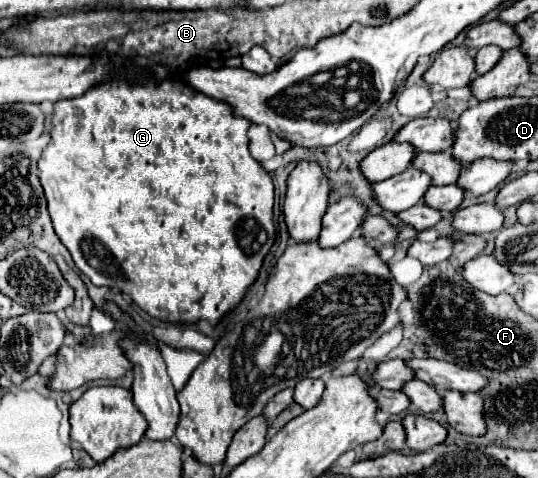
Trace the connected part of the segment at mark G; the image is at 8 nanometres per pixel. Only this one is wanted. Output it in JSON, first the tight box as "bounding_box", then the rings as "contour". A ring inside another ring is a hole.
{"bounding_box":[38,70,274,326],"contour":[[[142,70],[136,72],[140,82],[132,84],[124,74],[108,78],[104,84],[94,84],[90,90],[78,98],[58,100],[54,104],[52,114],[52,130],[50,142],[44,148],[38,170],[40,170],[40,184],[44,188],[44,196],[48,200],[48,212],[54,224],[54,230],[62,244],[72,254],[72,260],[80,272],[84,272],[92,284],[108,286],[114,292],[126,292],[130,298],[146,310],[150,316],[158,320],[192,320],[192,322],[172,322],[172,324],[196,324],[198,320],[208,320],[212,326],[220,322],[220,318],[230,312],[238,302],[244,298],[246,288],[256,280],[258,270],[262,266],[264,256],[268,254],[270,246],[274,244],[274,220],[272,220],[272,206],[274,206],[274,184],[270,174],[250,156],[248,152],[248,128],[250,122],[238,116],[232,116],[232,108],[228,104],[208,98],[202,92],[196,92],[192,86],[180,82],[176,76],[156,80],[152,72]]]}

